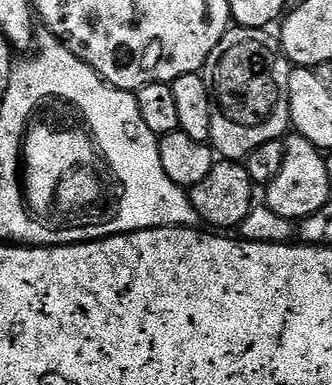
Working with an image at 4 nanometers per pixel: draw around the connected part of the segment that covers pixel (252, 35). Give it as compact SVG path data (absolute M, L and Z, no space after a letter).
M234 25L215 44L215 52L207 56L203 77L211 100L211 136L209 142L214 151L225 160L244 160L259 144L267 140L284 139L290 129L289 121L289 72L291 63L281 49L280 41L269 35L268 29L252 30Z

